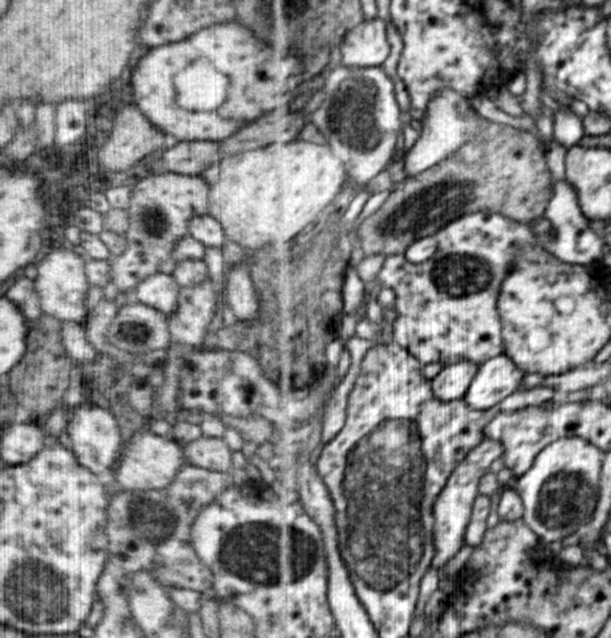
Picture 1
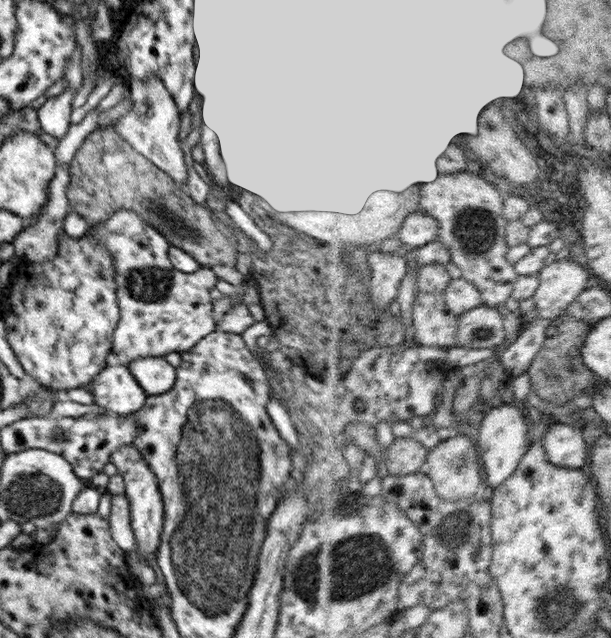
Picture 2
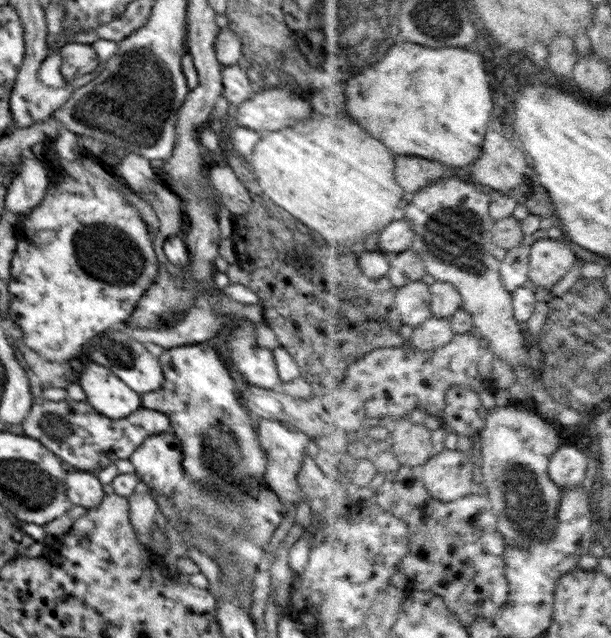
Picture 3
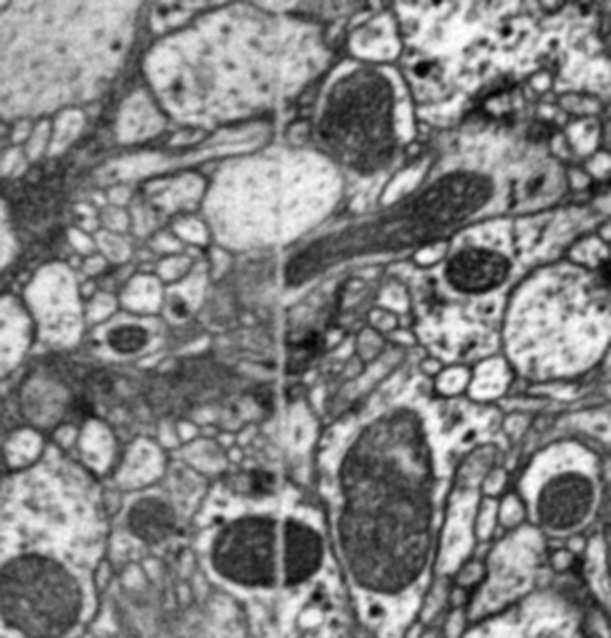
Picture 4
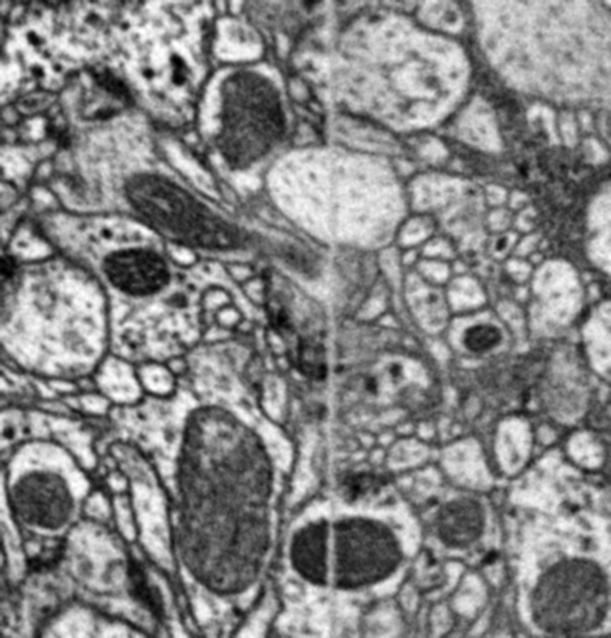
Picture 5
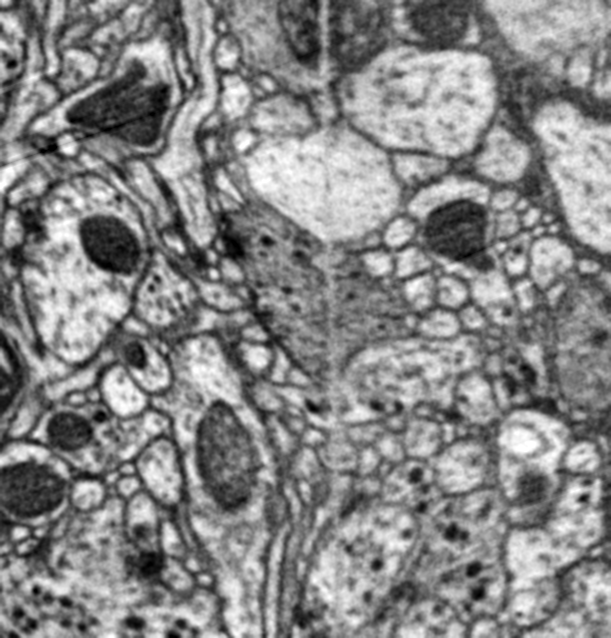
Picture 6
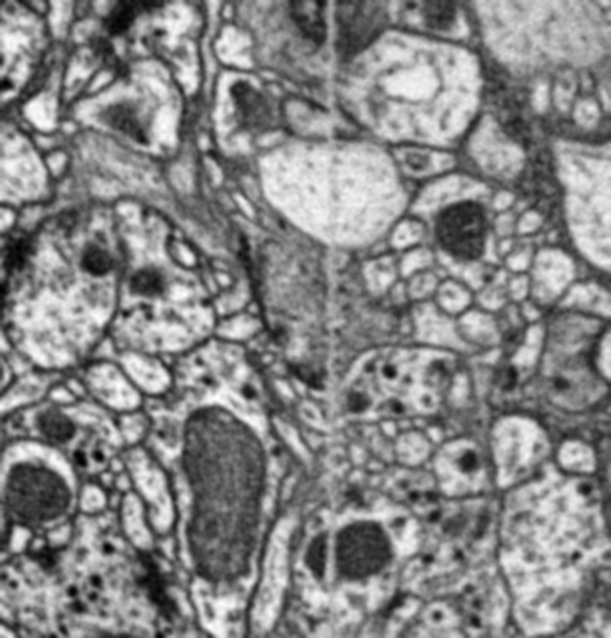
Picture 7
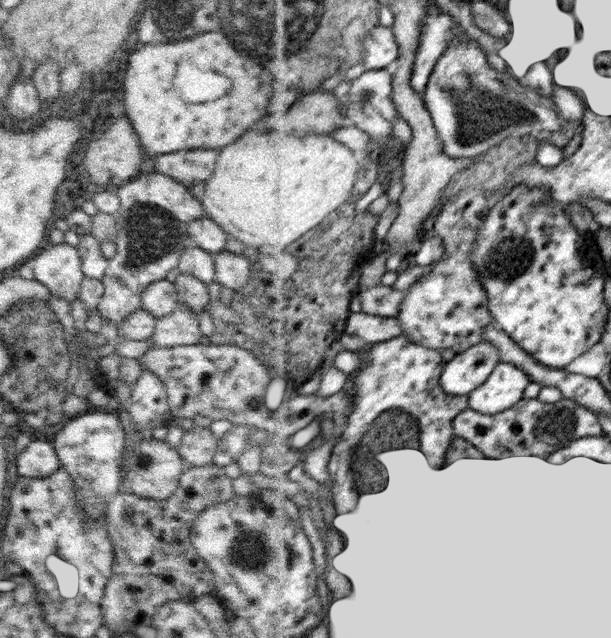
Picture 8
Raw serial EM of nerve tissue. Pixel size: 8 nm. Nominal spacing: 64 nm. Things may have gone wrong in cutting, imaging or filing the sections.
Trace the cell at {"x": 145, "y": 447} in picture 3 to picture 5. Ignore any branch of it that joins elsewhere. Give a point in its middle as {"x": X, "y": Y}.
{"x": 149, "y": 501}

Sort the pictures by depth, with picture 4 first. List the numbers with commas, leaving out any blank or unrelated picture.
4, 5, 1, 2, 7, 8, 6, 3

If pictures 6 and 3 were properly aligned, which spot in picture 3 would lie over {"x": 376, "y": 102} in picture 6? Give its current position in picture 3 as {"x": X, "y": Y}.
{"x": 381, "y": 100}

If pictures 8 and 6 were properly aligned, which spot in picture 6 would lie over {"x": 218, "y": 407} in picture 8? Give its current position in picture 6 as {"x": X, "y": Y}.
{"x": 401, "y": 398}

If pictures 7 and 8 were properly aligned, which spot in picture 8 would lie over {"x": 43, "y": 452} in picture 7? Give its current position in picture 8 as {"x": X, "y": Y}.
{"x": 567, "y": 452}

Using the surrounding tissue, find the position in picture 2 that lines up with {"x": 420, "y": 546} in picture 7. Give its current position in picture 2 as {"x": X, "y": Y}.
{"x": 417, "y": 556}

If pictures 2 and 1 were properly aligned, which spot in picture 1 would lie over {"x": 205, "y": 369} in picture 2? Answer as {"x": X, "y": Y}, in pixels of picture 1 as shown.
{"x": 401, "y": 387}

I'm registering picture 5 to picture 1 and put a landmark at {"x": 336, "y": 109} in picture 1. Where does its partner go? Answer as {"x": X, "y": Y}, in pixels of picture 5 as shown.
{"x": 269, "y": 110}

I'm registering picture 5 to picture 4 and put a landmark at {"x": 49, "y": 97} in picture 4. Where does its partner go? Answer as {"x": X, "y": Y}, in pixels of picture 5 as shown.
{"x": 561, "y": 97}

